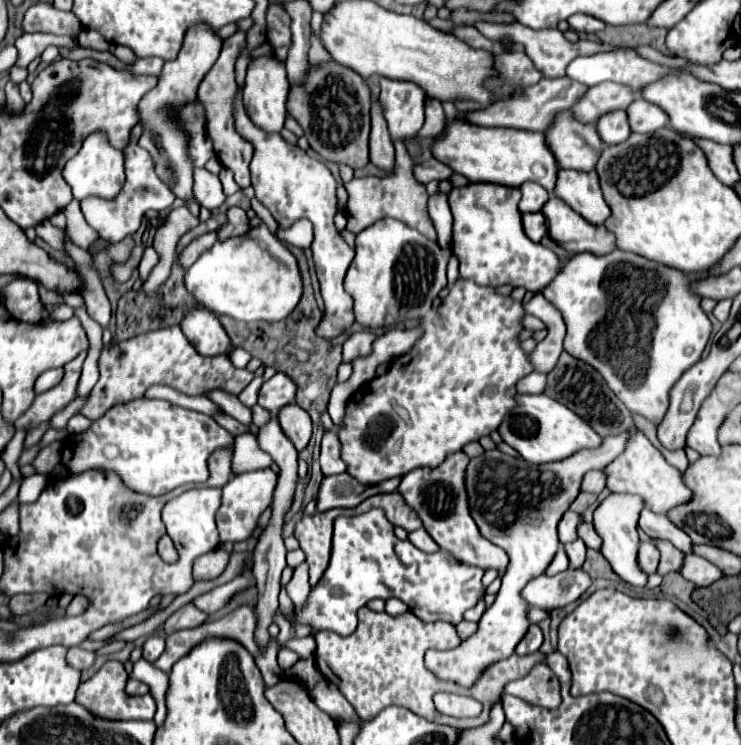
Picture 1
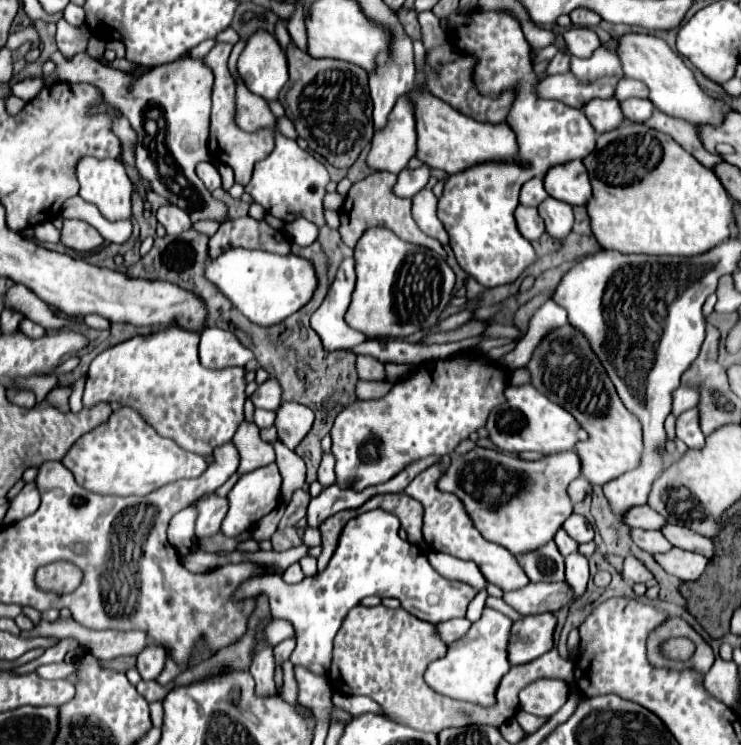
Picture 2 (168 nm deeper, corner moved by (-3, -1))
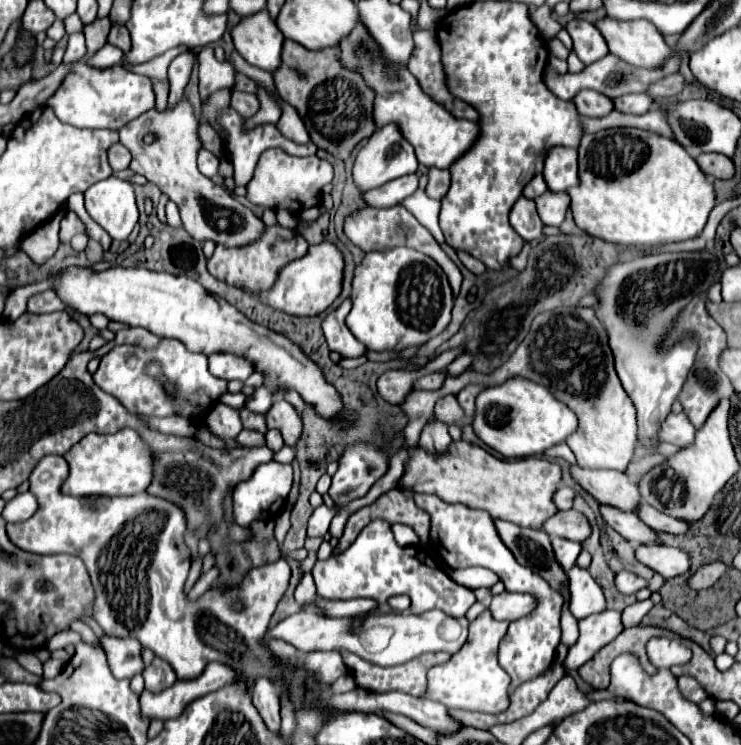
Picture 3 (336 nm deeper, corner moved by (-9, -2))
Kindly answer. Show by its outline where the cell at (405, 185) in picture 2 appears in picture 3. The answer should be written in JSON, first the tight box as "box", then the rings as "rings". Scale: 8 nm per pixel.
{"box":[363,174,419,208],"rings":[[[417,174],[401,176],[401,178],[395,178],[391,182],[379,186],[379,188],[365,192],[363,200],[377,208],[391,208],[395,204],[401,204],[405,198],[409,198],[417,190],[417,186],[419,186]]]}

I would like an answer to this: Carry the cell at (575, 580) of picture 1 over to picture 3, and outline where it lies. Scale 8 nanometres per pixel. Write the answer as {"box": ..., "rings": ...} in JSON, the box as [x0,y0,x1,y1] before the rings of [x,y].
{"box":[491,592,537,620],"rings":[[[503,592],[499,596],[493,596],[491,600],[491,614],[495,614],[497,620],[519,620],[527,614],[531,614],[537,606],[537,598],[531,594],[513,594],[513,592]]]}

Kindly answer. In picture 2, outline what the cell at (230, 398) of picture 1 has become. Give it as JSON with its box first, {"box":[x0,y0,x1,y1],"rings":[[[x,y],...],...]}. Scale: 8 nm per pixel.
{"box":[255,409,275,429],"rings":[[[255,409],[255,425],[259,429],[271,427],[275,423],[275,413],[273,411],[263,411],[263,409]]]}

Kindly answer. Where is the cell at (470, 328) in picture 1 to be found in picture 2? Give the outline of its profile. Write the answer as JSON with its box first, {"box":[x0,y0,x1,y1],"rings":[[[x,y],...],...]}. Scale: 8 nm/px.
{"box":[331,353,507,491],"rings":[[[469,353],[451,359],[439,359],[413,371],[401,385],[395,385],[389,395],[377,401],[357,401],[341,411],[331,429],[333,457],[337,459],[335,477],[341,489],[363,491],[369,485],[379,485],[395,477],[407,463],[427,455],[449,455],[459,441],[485,425],[489,411],[503,403],[503,389],[507,385],[507,371],[497,363],[479,363]]]}

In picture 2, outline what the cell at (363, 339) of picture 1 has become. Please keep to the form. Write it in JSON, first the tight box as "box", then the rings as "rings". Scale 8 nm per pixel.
{"box":[357,355,385,381],"rings":[[[369,355],[357,357],[357,371],[363,381],[385,381],[385,365]]]}

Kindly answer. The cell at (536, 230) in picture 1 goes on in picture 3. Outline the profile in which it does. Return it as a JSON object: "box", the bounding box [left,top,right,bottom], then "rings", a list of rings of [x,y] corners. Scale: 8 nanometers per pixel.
{"box":[509,196,543,242],"rings":[[[521,196],[515,202],[515,206],[511,208],[509,220],[511,220],[511,226],[515,228],[515,232],[525,242],[533,242],[533,240],[543,236],[543,222],[539,220],[539,214],[537,214],[533,200],[527,200]]]}

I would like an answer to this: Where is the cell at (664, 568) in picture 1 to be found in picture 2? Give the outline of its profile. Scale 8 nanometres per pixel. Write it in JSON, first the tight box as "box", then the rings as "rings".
{"box":[631,529,673,553],"rings":[[[631,529],[631,539],[637,547],[641,547],[647,553],[665,553],[673,545],[663,537],[661,531],[647,531],[647,529]]]}

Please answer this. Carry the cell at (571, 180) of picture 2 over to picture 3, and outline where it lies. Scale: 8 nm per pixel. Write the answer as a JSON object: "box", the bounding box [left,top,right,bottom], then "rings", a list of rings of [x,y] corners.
{"box":[543,148,579,192],"rings":[[[553,148],[547,154],[547,164],[543,170],[545,182],[551,192],[567,192],[573,186],[579,186],[579,166],[575,150]]]}

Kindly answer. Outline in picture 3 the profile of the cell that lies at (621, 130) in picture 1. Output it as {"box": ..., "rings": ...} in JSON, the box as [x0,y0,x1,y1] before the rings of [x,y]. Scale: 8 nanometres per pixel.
{"box":[575,92,615,118],"rings":[[[579,92],[579,96],[575,96],[575,106],[579,114],[587,118],[603,118],[615,110],[613,100],[599,92]]]}

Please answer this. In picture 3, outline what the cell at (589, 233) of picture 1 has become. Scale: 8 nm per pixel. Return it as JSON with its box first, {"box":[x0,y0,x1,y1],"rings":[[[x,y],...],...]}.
{"box":[535,192,571,226],"rings":[[[545,192],[545,196],[539,196],[535,200],[537,212],[545,226],[561,226],[565,222],[565,214],[569,210],[571,198],[565,192]]]}

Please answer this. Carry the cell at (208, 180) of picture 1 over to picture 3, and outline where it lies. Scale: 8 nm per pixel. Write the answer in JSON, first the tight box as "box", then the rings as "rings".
{"box":[197,150,219,178],"rings":[[[209,150],[199,152],[197,164],[199,164],[199,172],[201,172],[203,176],[207,176],[207,178],[219,176],[219,160],[217,160]]]}

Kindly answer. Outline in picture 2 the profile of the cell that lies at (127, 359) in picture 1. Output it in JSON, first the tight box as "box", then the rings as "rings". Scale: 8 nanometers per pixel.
{"box":[83,329,245,455],"rings":[[[161,329],[153,331],[149,335],[137,335],[131,337],[115,347],[105,349],[99,353],[87,373],[87,383],[85,383],[85,395],[83,395],[83,405],[93,407],[101,401],[107,403],[121,403],[127,407],[137,409],[139,415],[159,433],[165,435],[177,445],[197,451],[199,455],[211,455],[215,447],[221,443],[229,443],[243,421],[243,405],[245,405],[245,369],[241,367],[231,367],[231,369],[221,369],[221,371],[211,371],[205,369],[199,363],[197,357],[197,345],[199,345],[199,335],[181,331],[181,329]]]}

